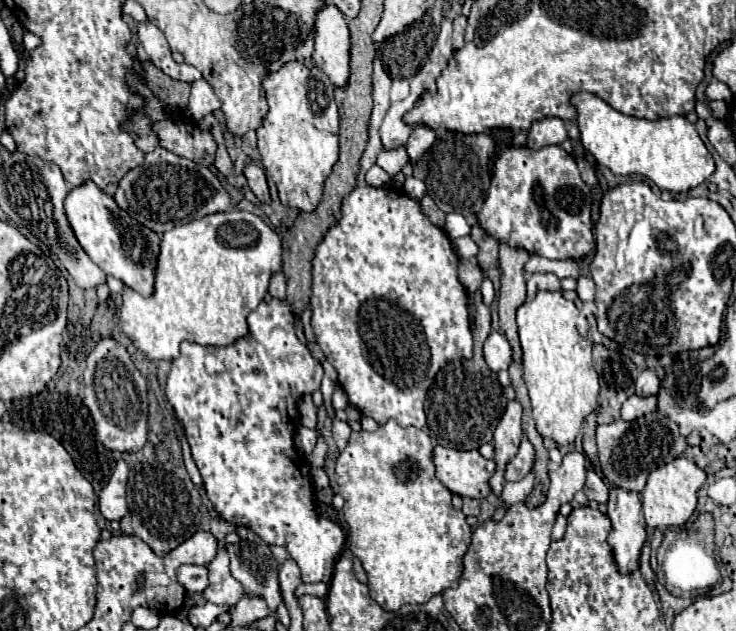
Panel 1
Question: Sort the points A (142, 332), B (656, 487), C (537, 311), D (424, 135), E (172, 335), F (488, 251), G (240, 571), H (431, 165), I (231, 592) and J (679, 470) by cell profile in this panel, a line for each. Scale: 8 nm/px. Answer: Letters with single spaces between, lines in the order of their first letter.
A E
B J
C
D
F
G
H
I

